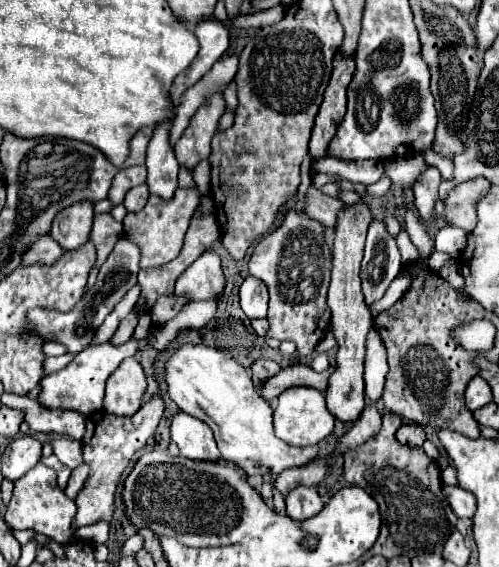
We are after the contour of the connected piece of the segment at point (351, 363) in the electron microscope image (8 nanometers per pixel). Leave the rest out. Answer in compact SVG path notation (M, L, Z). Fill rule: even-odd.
M368 204L348 206L344 212L340 212L332 244L332 282L328 288L328 306L332 310L332 332L338 340L338 366L330 376L326 402L332 414L342 422L356 420L364 410L364 350L366 334L372 328L372 316L360 290L360 262L364 256L364 240L370 222L372 214Z

